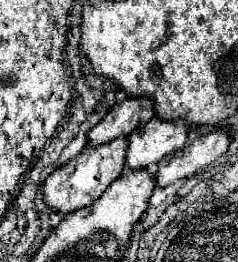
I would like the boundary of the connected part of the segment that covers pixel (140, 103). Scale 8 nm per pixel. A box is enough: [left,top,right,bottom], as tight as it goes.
[89,96,155,146]

